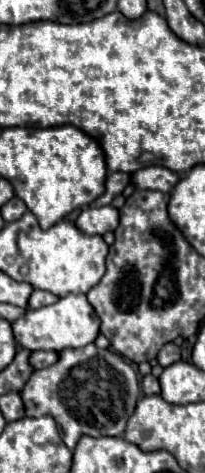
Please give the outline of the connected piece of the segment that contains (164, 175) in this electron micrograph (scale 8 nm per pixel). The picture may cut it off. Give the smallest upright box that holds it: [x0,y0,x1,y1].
[133,164,179,192]

